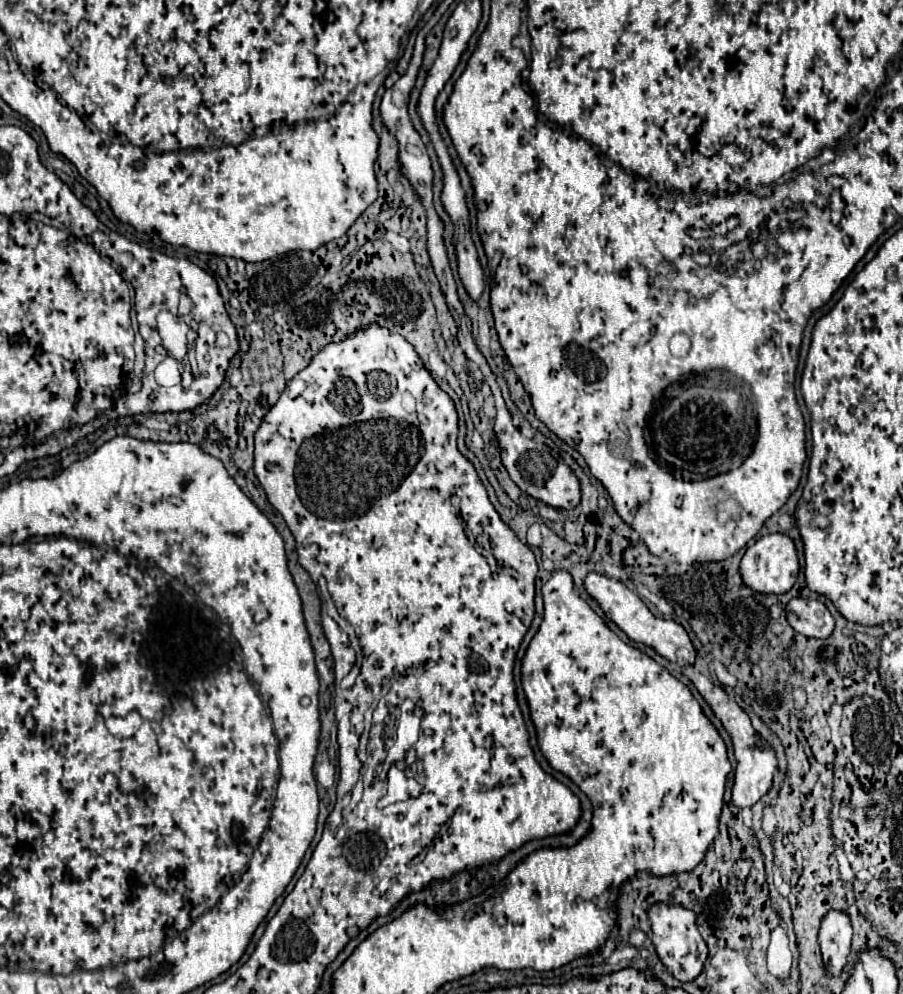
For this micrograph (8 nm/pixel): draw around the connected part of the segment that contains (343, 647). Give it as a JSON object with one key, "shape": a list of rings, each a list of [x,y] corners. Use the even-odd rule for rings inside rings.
{"shape":[[[327,612],[322,615],[321,624],[325,637],[329,638],[334,661],[335,687],[337,688],[349,670],[355,666],[357,652],[353,650],[347,632],[343,632],[341,626],[337,624],[337,620],[334,620]],[[323,618],[325,618],[325,624],[323,624]]]}

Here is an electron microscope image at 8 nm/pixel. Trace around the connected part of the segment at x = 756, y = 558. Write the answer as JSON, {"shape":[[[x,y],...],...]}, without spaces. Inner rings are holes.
{"shape":[[[785,534],[761,536],[743,554],[741,564],[739,564],[739,574],[741,574],[743,582],[757,592],[763,592],[763,594],[785,594],[785,592],[789,592],[797,580],[797,574],[799,574],[799,558],[797,558],[797,550],[795,550],[793,540]]]}

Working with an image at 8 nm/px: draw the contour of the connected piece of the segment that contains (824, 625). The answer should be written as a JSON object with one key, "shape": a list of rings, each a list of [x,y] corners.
{"shape":[[[793,598],[787,608],[787,622],[793,630],[809,638],[829,638],[835,626],[833,616],[829,614],[827,606],[819,600],[807,598]]]}

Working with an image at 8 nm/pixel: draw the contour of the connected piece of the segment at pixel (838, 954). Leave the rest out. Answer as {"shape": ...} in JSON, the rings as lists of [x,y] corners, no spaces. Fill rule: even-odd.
{"shape":[[[831,910],[819,930],[819,946],[825,970],[839,976],[851,952],[851,922],[841,910]]]}

